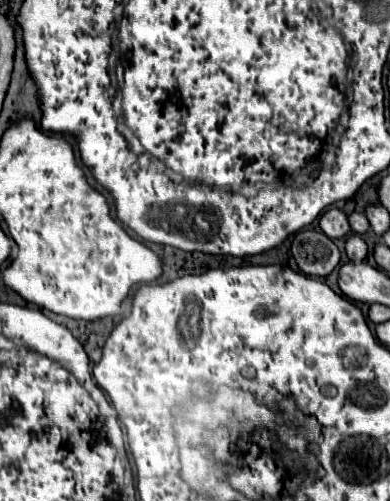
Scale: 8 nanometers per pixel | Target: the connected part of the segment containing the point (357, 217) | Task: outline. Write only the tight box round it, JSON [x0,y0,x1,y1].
[349,212,371,234]

